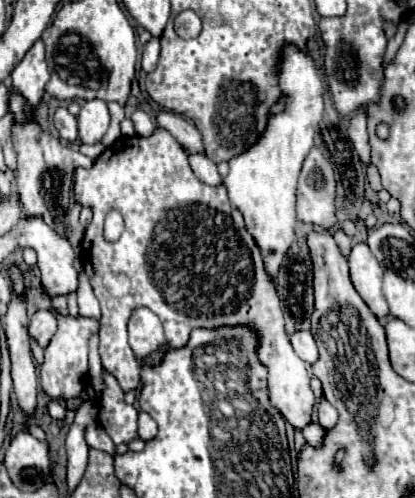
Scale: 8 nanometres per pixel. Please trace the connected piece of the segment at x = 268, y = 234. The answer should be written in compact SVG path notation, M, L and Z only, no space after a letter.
M287 46L283 62L279 62L279 82L287 98L287 110L271 116L263 138L251 150L231 158L225 188L231 204L243 214L247 232L253 236L261 250L267 276L277 282L277 272L289 246L295 240L295 192L301 164L313 146L313 134L323 116L323 82L321 74L309 54Z

